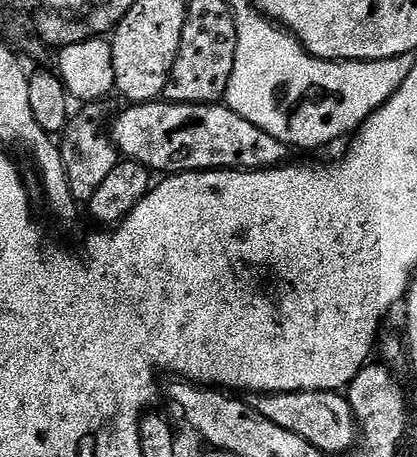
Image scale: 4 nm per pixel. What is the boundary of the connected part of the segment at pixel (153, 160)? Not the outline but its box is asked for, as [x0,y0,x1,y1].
[110,99,289,175]

